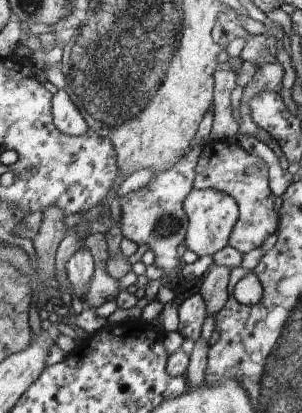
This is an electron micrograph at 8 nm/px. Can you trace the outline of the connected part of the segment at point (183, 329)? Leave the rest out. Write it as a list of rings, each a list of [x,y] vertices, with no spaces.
[[[198,291],[191,295],[179,307],[179,328],[180,332],[185,339],[198,341],[202,335],[202,325],[208,316],[206,300],[203,295]]]

